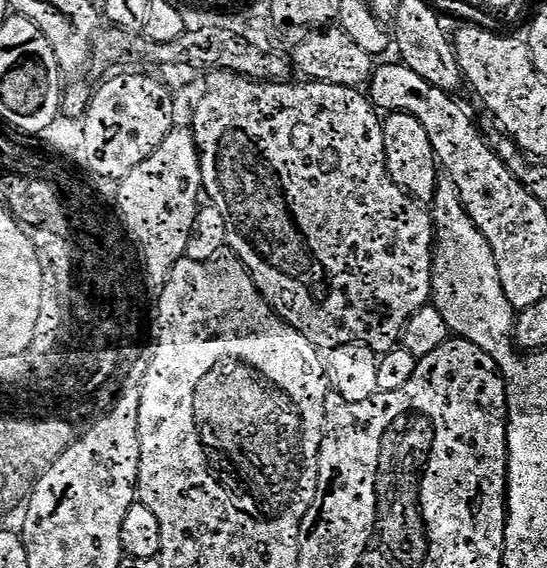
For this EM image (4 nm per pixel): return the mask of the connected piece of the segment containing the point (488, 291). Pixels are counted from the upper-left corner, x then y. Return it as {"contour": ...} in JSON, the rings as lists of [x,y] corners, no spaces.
{"contour":[[[447,174],[437,177],[437,192],[431,203],[435,221],[435,255],[433,258],[433,291],[431,304],[443,314],[443,322],[449,324],[454,337],[469,341],[487,353],[502,368],[509,358],[520,358],[522,353],[515,347],[515,309],[509,305],[507,294],[501,285],[497,263],[484,231],[473,224],[461,204],[457,184]]]}

